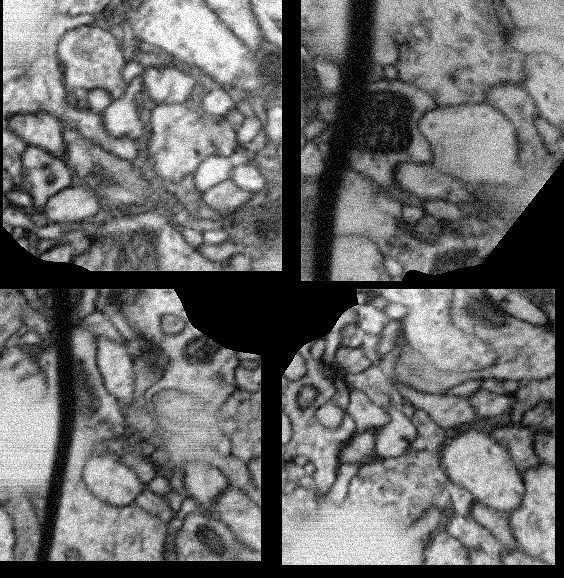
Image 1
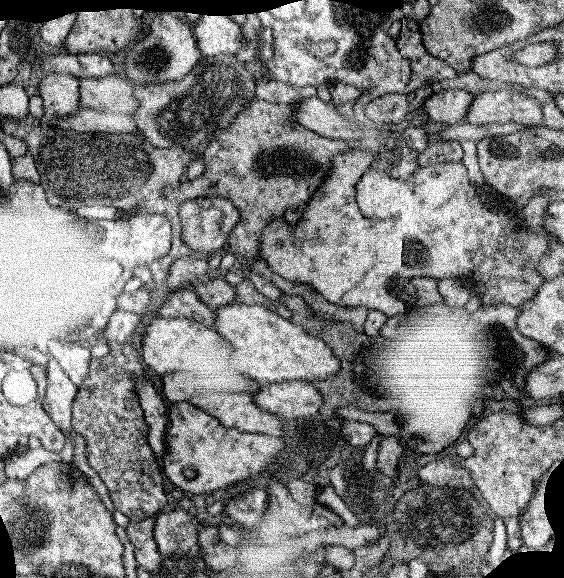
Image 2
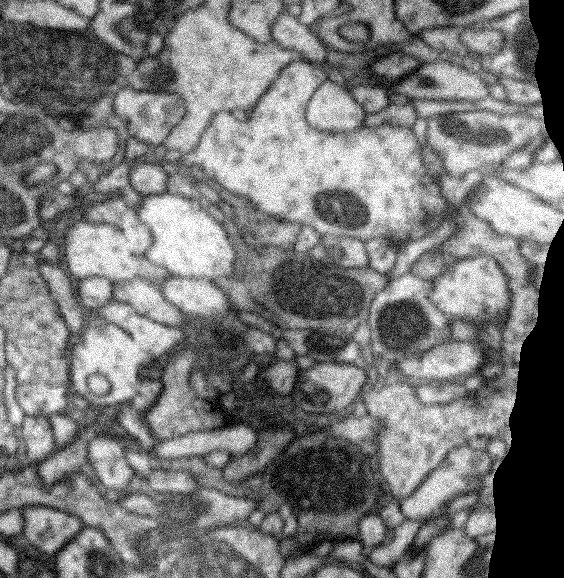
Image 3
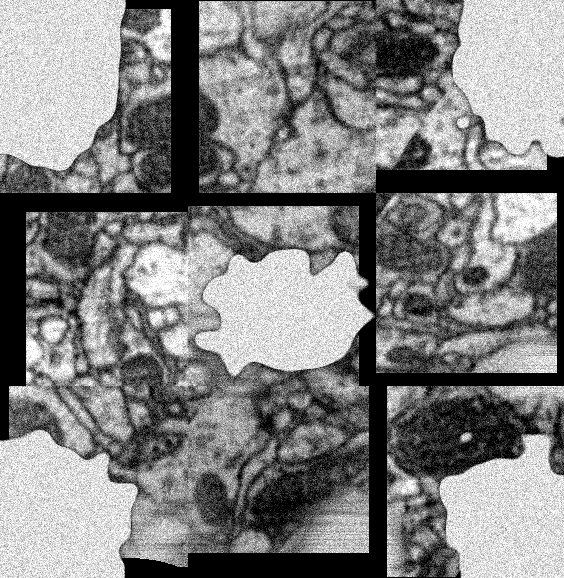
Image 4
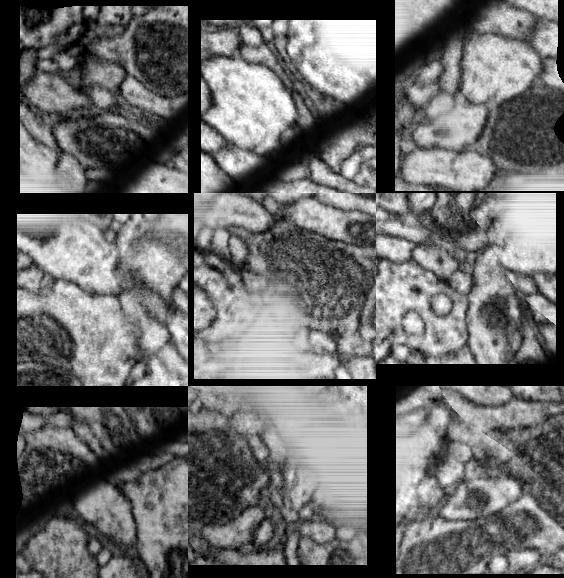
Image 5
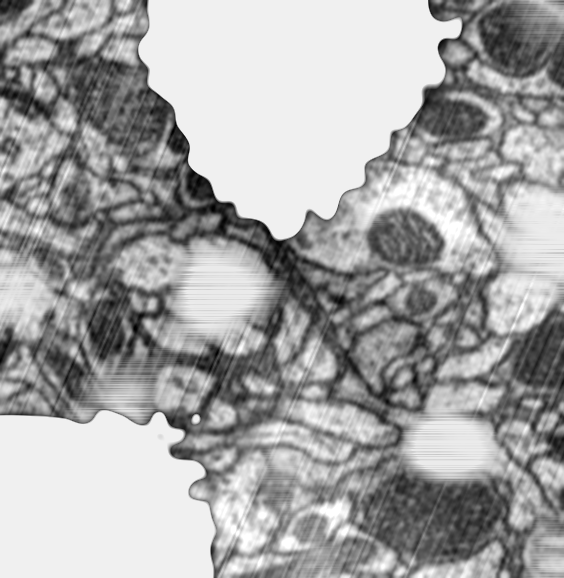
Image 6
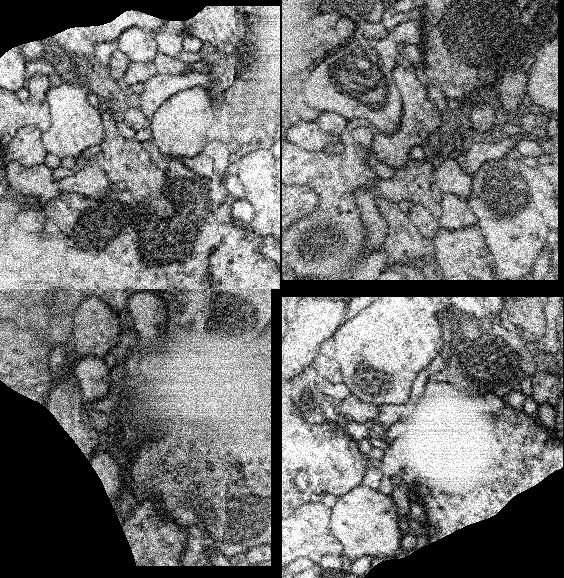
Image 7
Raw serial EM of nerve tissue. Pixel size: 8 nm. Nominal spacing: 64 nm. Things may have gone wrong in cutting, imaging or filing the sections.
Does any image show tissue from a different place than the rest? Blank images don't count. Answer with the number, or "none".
7

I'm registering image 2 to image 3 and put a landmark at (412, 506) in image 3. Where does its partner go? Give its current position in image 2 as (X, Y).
(529, 530)

